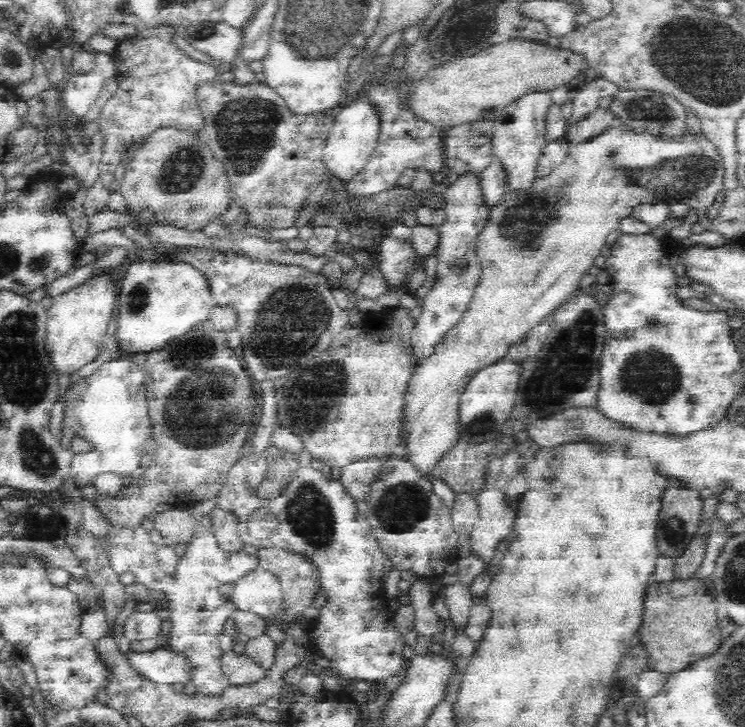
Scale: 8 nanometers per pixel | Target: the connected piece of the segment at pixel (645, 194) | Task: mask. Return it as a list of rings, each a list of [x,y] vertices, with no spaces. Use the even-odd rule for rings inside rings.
[[[614,123],[604,134],[582,142],[578,145],[569,146],[569,154],[566,156],[557,168],[554,168],[552,174],[545,178],[538,178],[534,182],[534,186],[530,190],[522,192],[513,192],[510,188],[504,194],[503,199],[489,210],[490,217],[486,226],[480,230],[480,234],[475,238],[475,249],[478,260],[481,264],[480,282],[475,289],[472,302],[470,302],[468,310],[462,314],[462,318],[454,328],[447,330],[441,344],[437,346],[434,354],[425,360],[415,362],[414,378],[410,380],[410,386],[406,390],[406,442],[410,442],[410,450],[405,452],[403,458],[408,459],[412,465],[418,467],[418,471],[424,476],[430,476],[431,470],[438,462],[443,452],[446,452],[451,446],[459,441],[459,398],[462,396],[468,381],[482,368],[496,364],[498,360],[505,358],[505,354],[513,344],[520,342],[526,333],[541,323],[546,316],[551,314],[562,304],[570,301],[575,294],[579,292],[580,281],[582,276],[588,272],[588,269],[594,264],[594,259],[600,254],[600,250],[606,244],[606,237],[612,233],[612,230],[619,229],[621,221],[630,217],[632,208],[636,208],[639,204],[686,204],[689,209],[693,209],[698,214],[707,212],[718,192],[723,190],[724,166],[722,158],[718,155],[718,150],[712,143],[701,134],[690,134],[686,132],[686,136],[682,138],[658,138],[645,132],[634,132],[626,128],[623,124]]]

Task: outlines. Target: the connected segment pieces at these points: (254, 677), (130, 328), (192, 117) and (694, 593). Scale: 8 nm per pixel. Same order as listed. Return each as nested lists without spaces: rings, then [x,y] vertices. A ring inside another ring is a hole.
[[[225,652],[221,659],[221,670],[230,685],[250,684],[266,677],[267,669],[251,661],[245,654]]]
[[[136,260],[126,270],[122,282],[122,290],[117,296],[117,305],[120,306],[116,315],[116,340],[120,350],[126,354],[138,352],[156,352],[162,350],[162,344],[180,337],[202,324],[210,318],[210,310],[214,308],[210,288],[206,284],[206,277],[192,265],[182,261],[143,261]]]
[[[160,23],[159,25],[137,31],[134,36],[123,39],[121,43],[118,43],[111,53],[114,61],[116,61],[117,76],[115,78],[119,87],[114,96],[102,107],[100,116],[96,120],[99,128],[106,133],[106,140],[104,140],[98,179],[88,189],[84,200],[84,213],[87,218],[106,210],[110,185],[117,180],[115,171],[119,164],[122,164],[124,152],[129,152],[129,149],[139,145],[158,129],[172,127],[201,134],[205,122],[195,97],[195,88],[204,81],[218,80],[218,70],[214,70],[216,67],[211,63],[199,63],[196,59],[190,58],[190,55],[184,53],[176,45],[176,41],[174,41],[177,29],[174,25]]]
[[[694,578],[649,583],[644,600],[644,622],[638,630],[638,641],[644,644],[644,648],[632,648],[622,658],[616,674],[620,678],[636,677],[632,674],[640,676],[648,670],[674,674],[712,656],[720,648],[721,632],[716,624],[718,604],[708,594],[708,582]]]

